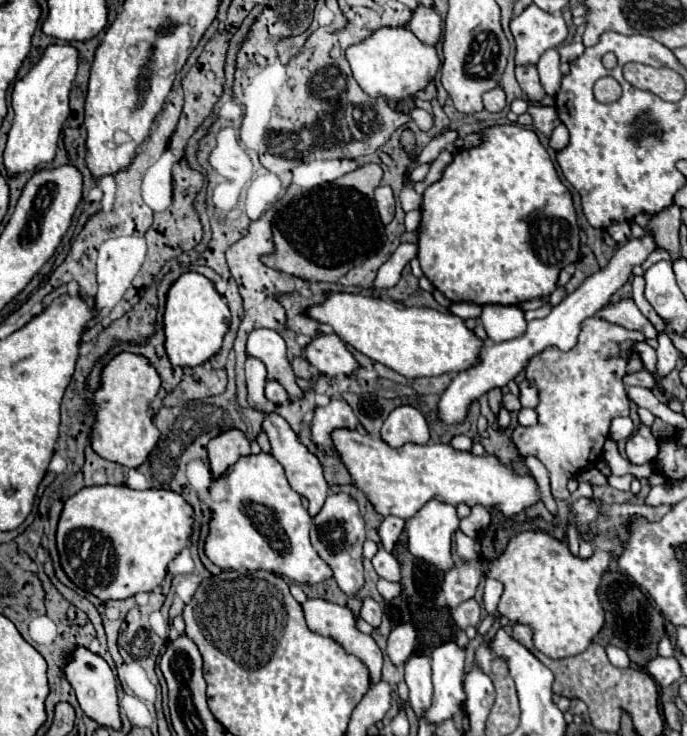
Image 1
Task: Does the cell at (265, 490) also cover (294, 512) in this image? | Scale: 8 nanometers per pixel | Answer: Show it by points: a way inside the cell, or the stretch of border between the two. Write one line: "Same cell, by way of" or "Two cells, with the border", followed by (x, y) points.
Same cell, by way of (279, 500)

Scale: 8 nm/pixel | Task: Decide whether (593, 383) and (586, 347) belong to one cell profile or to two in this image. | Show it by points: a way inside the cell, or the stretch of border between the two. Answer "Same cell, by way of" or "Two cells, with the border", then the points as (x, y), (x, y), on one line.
Same cell, by way of (589, 365)

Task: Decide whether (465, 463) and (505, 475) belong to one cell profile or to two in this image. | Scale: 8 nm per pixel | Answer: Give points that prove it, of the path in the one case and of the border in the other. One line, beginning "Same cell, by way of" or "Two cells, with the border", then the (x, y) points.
Same cell, by way of (485, 465)

